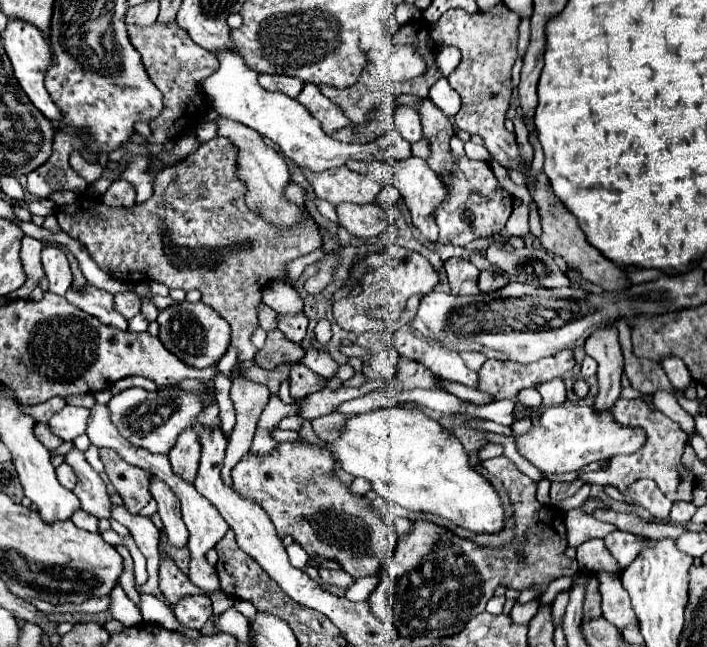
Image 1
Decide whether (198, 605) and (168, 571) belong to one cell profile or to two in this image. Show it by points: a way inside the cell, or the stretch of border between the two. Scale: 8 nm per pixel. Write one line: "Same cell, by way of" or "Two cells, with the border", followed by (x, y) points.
Two cells, with the border (173, 609), (175, 608), (175, 605), (177, 605), (177, 603), (183, 597), (189, 595), (201, 595)

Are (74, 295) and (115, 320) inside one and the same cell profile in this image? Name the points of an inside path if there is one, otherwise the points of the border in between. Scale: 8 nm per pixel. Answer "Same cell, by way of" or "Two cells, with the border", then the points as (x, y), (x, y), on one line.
Same cell, by way of (109, 317)

